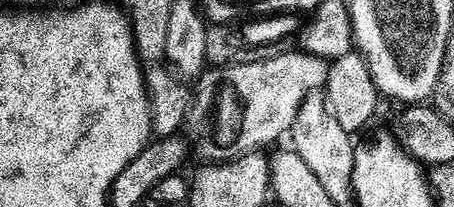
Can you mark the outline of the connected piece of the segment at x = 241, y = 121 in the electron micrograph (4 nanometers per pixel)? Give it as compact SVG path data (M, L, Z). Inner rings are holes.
M295 52L277 59L264 59L256 63L229 65L224 73L228 75L228 94L224 94L222 103L224 110L216 110L224 114L224 142L232 142L232 146L240 146L245 154L263 151L263 146L276 142L280 137L291 131L295 118L298 116L303 102L310 95L323 91L328 85L329 63L313 54ZM240 98L244 98L244 114L240 114Z

